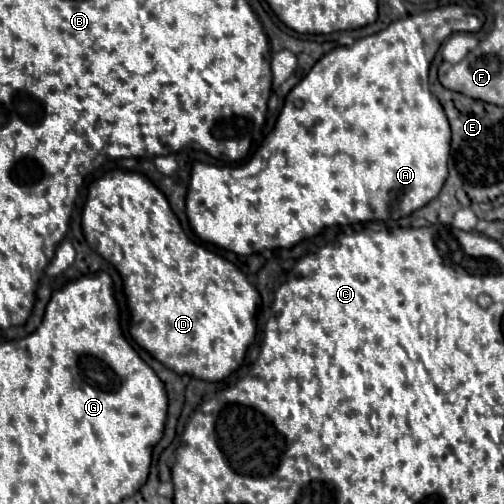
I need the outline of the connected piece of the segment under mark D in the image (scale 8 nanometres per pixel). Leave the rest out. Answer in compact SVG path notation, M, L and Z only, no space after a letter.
M112 170L98 178L82 212L82 232L92 250L106 258L122 276L130 310L130 336L166 368L200 380L218 382L230 376L242 362L256 336L256 310L260 294L248 278L226 258L194 244L180 228L166 196L138 172Z

